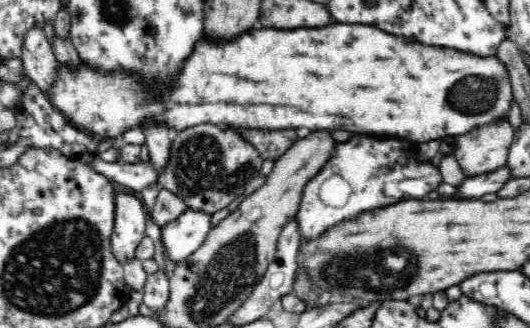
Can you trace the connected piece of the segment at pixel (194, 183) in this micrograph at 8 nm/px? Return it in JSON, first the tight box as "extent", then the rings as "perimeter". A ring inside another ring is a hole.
{"extent":[157,123,263,216],"perimeter":[[[203,123],[175,132],[169,165],[157,184],[159,189],[168,190],[182,199],[188,210],[213,216],[243,195],[247,183],[261,173],[263,165],[259,151],[235,130],[223,131]]]}

